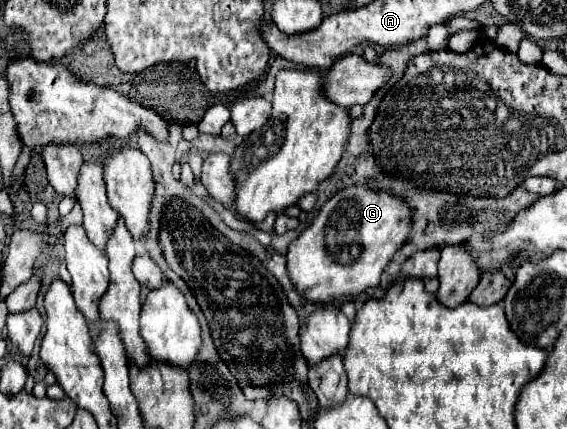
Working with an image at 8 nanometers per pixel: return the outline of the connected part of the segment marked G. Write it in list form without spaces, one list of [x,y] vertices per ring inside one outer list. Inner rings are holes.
[[[352,185],[338,191],[330,197],[314,221],[300,233],[300,237],[290,245],[288,251],[288,273],[294,287],[300,293],[306,293],[312,301],[324,303],[336,295],[358,295],[368,287],[380,285],[380,275],[390,263],[392,255],[408,243],[408,233],[412,227],[412,211],[410,205],[386,191],[374,191],[364,185]],[[340,227],[356,227],[358,241],[362,243],[362,251],[356,261],[344,265],[338,259],[338,241],[334,235],[328,233],[330,229],[340,231]]]

